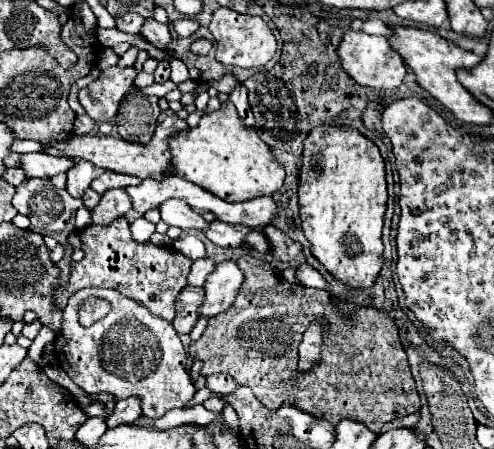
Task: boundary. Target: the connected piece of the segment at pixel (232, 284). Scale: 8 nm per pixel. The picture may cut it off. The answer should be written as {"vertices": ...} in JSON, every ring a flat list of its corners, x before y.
{"vertices":[[232,260,220,262,204,284,206,298,204,298,204,304,200,306,200,314,216,316,216,314,228,310,228,306,234,302,234,296,240,290,242,282,244,282,244,276,236,262,232,262]]}

